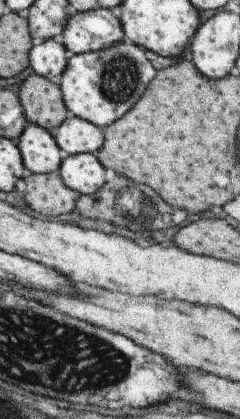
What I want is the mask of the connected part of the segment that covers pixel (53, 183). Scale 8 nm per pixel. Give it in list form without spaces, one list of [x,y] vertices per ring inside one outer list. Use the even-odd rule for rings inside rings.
[[[59,170],[49,174],[30,173],[25,182],[26,203],[35,212],[45,216],[61,216],[71,212],[81,196],[80,192],[63,182]]]

